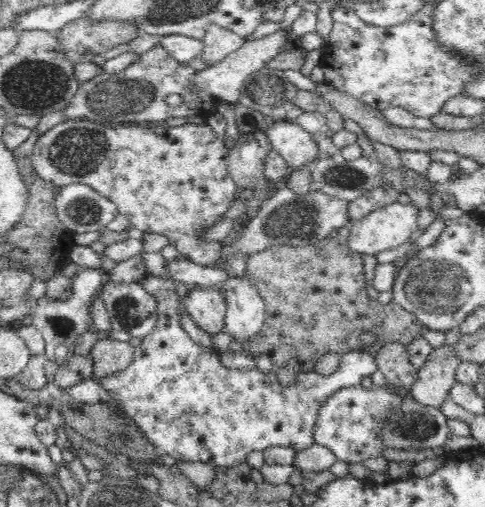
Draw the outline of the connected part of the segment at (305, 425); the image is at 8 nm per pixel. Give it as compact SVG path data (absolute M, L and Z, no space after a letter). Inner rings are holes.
M148 274L144 277L143 284L158 301L157 322L152 331L142 338L142 343L133 349L132 363L118 375L106 377L98 383L101 389L108 390L110 397L124 406L126 414L144 430L151 443L158 445L178 461L201 461L214 466L230 467L246 462L246 457L251 452L263 452L274 445L292 447L297 453L303 451L314 445L312 428L323 401L331 393L336 393L336 390L360 386L362 377L377 370L373 354L360 349L344 353L332 373L320 375L314 369L306 373L296 372L294 384L287 387L279 383L276 369L268 373L256 367L232 371L220 363L216 350L194 342L182 328L180 306L183 303L173 279Z

